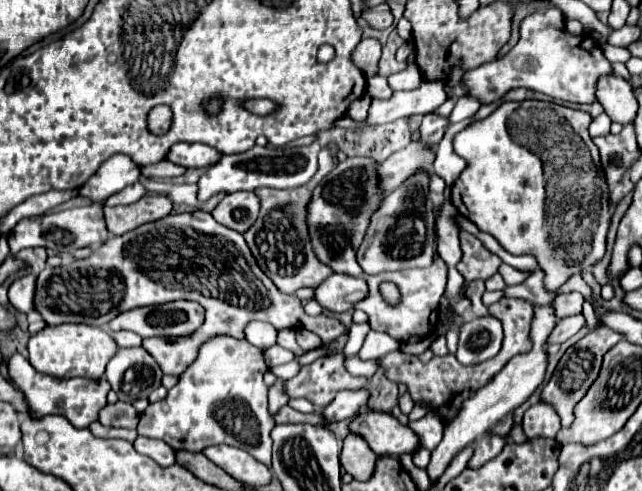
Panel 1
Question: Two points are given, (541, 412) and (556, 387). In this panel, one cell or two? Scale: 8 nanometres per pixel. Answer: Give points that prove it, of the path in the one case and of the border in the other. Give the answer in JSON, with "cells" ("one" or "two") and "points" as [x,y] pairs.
{"cells":"two","points":[[541,401],[552,403],[552,405],[555,407],[555,410],[557,411],[557,414],[560,416],[562,427]]}

